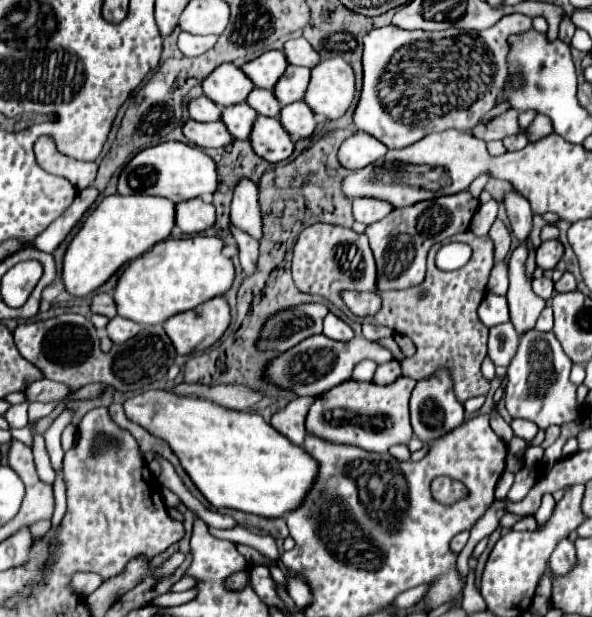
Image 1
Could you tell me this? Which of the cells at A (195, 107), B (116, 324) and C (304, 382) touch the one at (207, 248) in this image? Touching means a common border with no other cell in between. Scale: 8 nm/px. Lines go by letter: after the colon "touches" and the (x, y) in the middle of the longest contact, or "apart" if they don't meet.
A: apart
B: touches (129, 319)
C: apart

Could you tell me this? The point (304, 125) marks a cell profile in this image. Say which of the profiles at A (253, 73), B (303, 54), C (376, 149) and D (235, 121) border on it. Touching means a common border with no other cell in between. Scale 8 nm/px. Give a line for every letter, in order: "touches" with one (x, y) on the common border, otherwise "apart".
A: apart
B: apart
C: apart
D: apart

